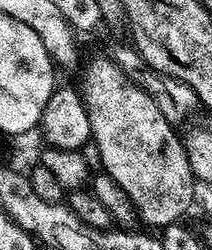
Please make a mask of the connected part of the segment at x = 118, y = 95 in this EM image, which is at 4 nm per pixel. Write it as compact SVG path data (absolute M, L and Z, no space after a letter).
M113 59L94 60L82 72L80 83L82 100L88 110L90 135L93 147L98 147L104 172L111 176L134 200L141 221L155 224L158 230L167 224L177 224L194 204L194 175L188 166L188 154L181 135L177 136L175 125L160 114L160 106L138 84L133 84L114 63Z

